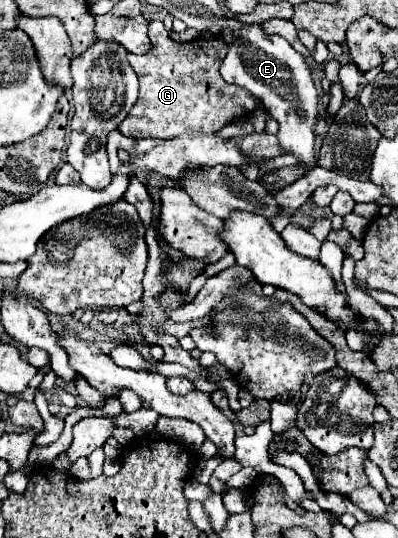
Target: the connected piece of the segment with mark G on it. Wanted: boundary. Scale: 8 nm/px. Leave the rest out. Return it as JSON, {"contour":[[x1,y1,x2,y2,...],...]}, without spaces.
{"contour":[[161,20,149,24,149,36,153,50,143,56,129,56,141,90,131,114,119,124,121,134,129,138,177,138,185,132,213,134,255,108,255,98,247,90,223,82,219,74,221,58,227,54,227,46,221,38,179,44,167,36]]}

